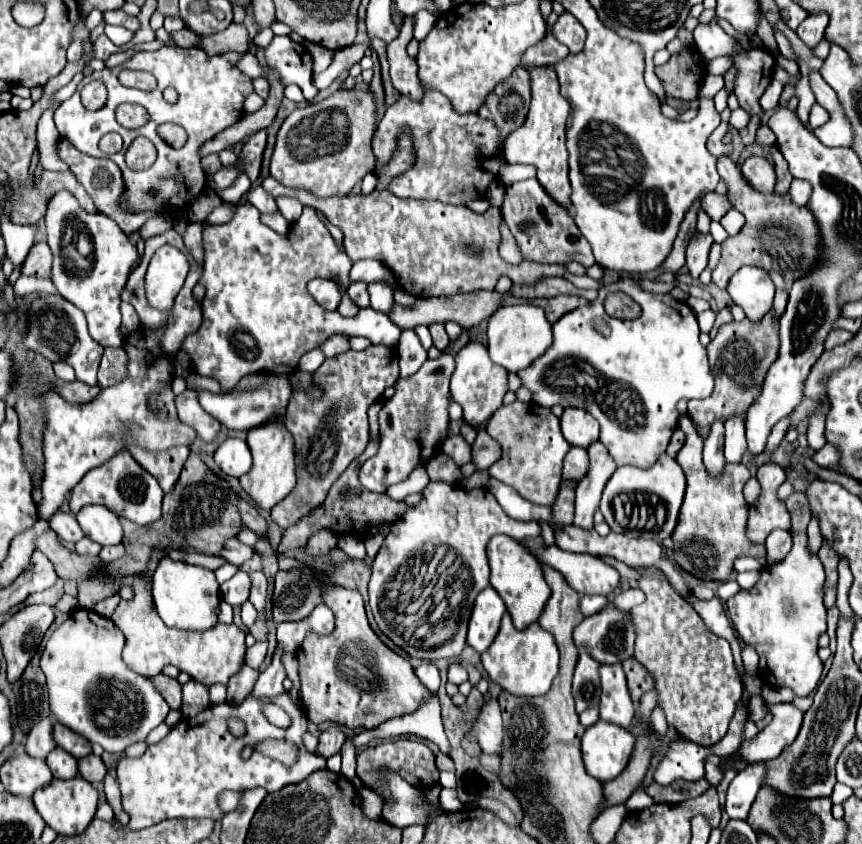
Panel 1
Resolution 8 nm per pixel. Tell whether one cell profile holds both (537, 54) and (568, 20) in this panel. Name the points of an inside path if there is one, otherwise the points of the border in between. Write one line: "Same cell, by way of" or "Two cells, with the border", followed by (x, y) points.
Two cells, with the border (551, 25), (551, 32), (554, 34), (554, 37), (568, 47), (570, 54)

